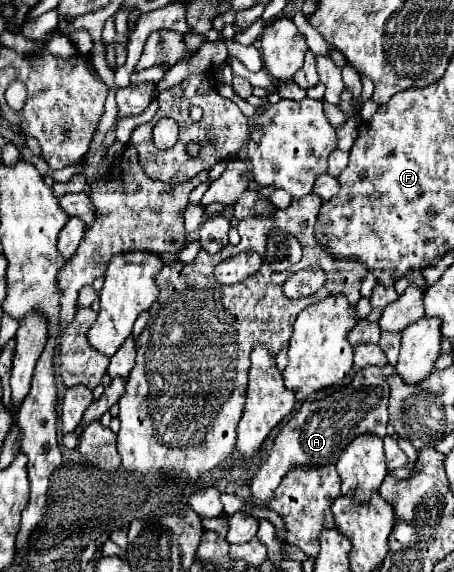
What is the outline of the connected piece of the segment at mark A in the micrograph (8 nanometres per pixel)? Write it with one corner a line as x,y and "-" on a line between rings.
386,363
386,367
366,367
354,375
348,387
340,387
332,395
304,403
298,409
298,413
282,427
266,463
260,467
256,477
248,483
250,497
242,499
234,493
222,493
224,513
232,515
236,511
242,511
244,505
266,507
276,487
280,485
280,479
288,471
296,467
316,469
316,467
336,463
338,455
354,441
356,435
374,433
378,437
384,437
386,425
388,425
388,397
390,397
386,377
392,373
394,373
394,365
390,363

